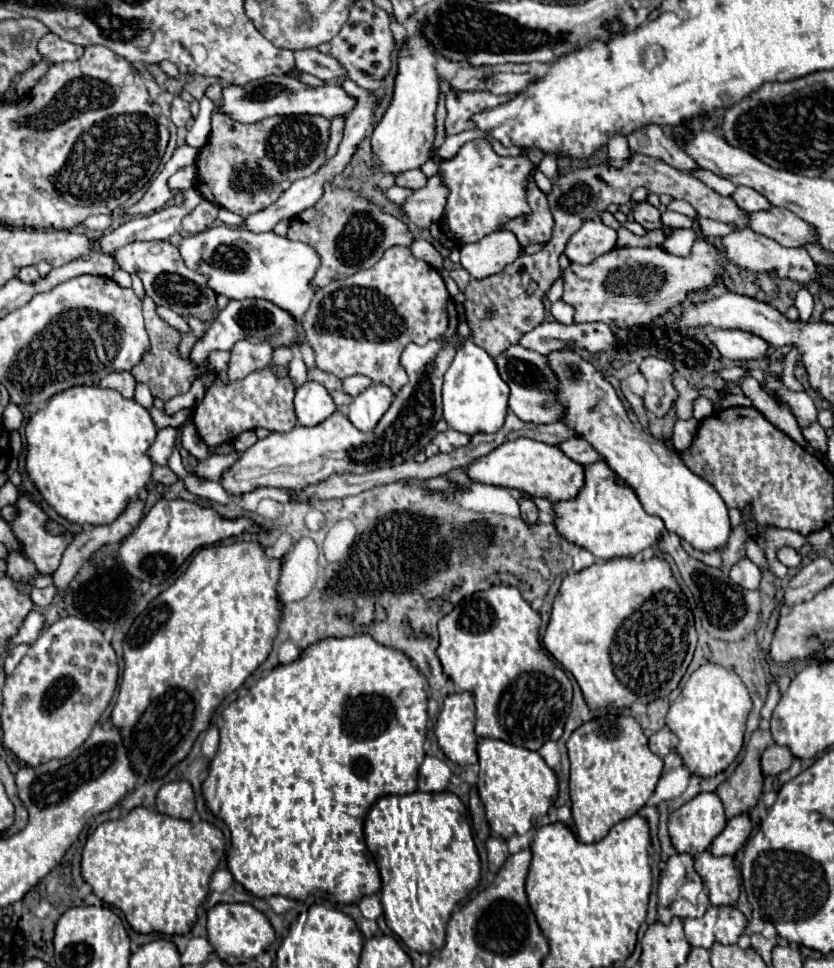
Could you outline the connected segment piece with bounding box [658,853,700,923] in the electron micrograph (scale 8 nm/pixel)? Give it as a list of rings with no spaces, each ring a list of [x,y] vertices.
[[[676,853],[666,861],[666,869],[660,875],[658,883],[658,917],[662,923],[670,923],[674,915],[674,909],[670,905],[676,899],[678,889],[688,881],[700,881],[700,875],[694,869],[694,857],[688,853]]]

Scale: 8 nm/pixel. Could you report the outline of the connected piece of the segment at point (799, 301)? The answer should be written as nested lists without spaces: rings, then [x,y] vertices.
[[[802,287],[800,291],[798,291],[798,295],[796,295],[796,309],[798,309],[798,313],[800,313],[800,319],[802,321],[808,321],[810,319],[810,315],[812,315],[812,307],[814,307],[814,301],[812,301],[812,295],[810,295],[810,291],[806,289],[806,287]]]

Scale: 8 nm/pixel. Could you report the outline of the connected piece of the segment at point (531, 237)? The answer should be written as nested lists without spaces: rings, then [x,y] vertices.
[[[528,175],[526,199],[528,199],[528,205],[530,205],[532,213],[506,223],[502,229],[510,229],[510,231],[518,233],[522,247],[526,247],[530,243],[546,243],[550,239],[554,223],[552,223],[552,215],[548,211],[546,195],[538,189],[532,175]]]

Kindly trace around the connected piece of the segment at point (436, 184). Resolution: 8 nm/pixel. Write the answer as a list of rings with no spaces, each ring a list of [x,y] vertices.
[[[436,173],[428,177],[428,183],[422,189],[416,189],[408,203],[402,207],[410,221],[414,221],[418,227],[430,227],[436,219],[440,219],[444,205],[448,197],[448,187],[444,183],[444,175]]]

